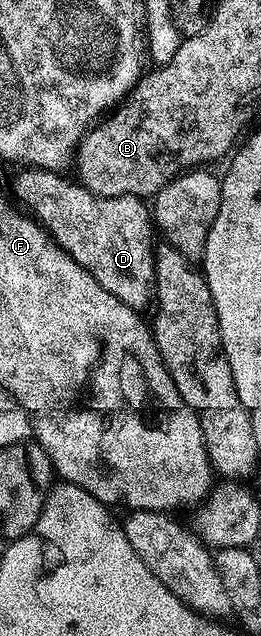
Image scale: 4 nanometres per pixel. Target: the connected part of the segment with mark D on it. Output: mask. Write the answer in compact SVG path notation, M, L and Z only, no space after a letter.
M25 169L20 173L16 198L26 203L24 206L50 237L107 293L119 297L134 311L144 312L144 307L155 299L155 224L146 200L135 195L99 197L80 182L65 179L69 177L55 171Z

